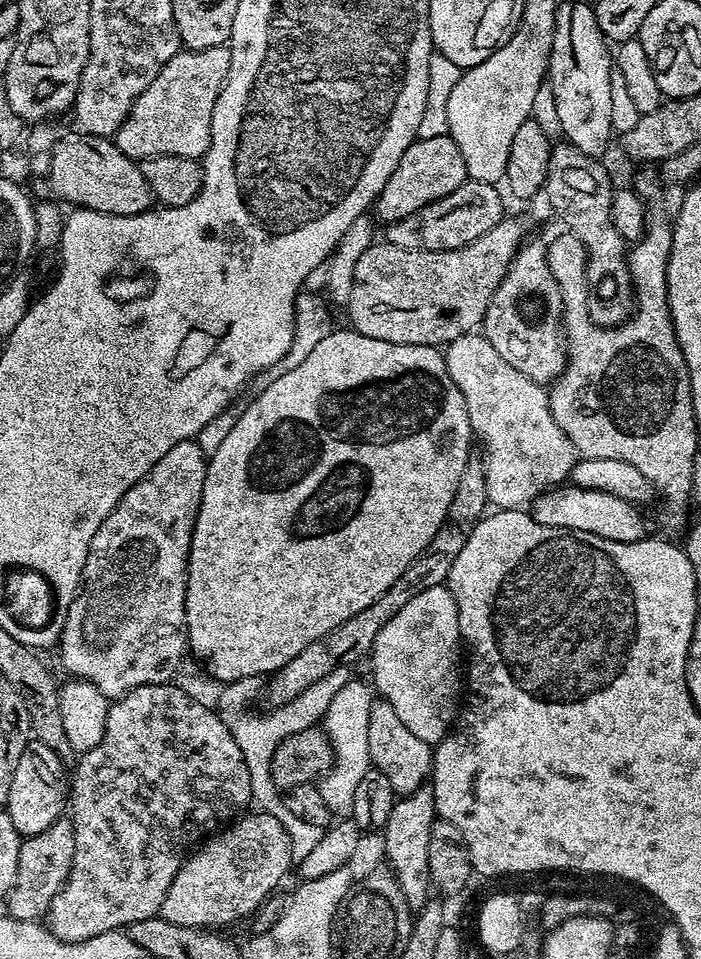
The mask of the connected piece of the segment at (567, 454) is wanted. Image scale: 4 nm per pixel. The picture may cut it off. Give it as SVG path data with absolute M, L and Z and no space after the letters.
M482 334L459 336L442 355L454 386L466 402L473 437L484 447L482 463L489 505L520 510L548 489L563 485L571 477L578 453L554 422L547 391L514 370Z

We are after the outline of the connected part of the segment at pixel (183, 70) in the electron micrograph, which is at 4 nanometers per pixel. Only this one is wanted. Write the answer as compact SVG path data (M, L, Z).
M231 47L206 48L193 52L182 50L142 90L142 94L134 102L130 114L120 129L116 131L114 142L122 154L132 157L137 162L143 162L150 156L181 156L191 160L200 160L206 154L210 146L210 122L214 114L214 102L218 102L218 94L228 77L230 70L230 58L232 57Z

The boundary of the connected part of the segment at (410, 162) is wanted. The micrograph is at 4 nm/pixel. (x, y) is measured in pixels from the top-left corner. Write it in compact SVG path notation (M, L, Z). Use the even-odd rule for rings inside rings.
M448 134L442 136L421 135L402 154L398 166L394 166L394 174L386 182L386 186L376 196L374 213L385 225L414 214L430 202L438 198L446 198L446 194L454 194L458 186L469 179L466 164L462 160L462 151Z

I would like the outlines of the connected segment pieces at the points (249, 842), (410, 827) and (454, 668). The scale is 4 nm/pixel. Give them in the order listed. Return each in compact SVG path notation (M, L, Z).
M244 814L211 838L205 839L181 864L170 890L160 907L160 915L174 922L179 928L215 929L215 924L232 924L235 920L251 917L256 909L274 890L279 889L280 879L293 867L290 838L282 822L270 814Z
M425 786L414 790L408 796L397 799L396 805L390 810L390 818L384 823L382 835L384 837L384 854L387 867L396 877L398 886L409 906L419 910L428 903L430 899L430 830L437 823L436 804L431 787Z
M439 584L430 590L422 590L422 594L414 594L414 598L410 598L410 602L406 602L406 606L402 606L402 610L398 610L382 630L378 630L378 638L370 653L371 660L371 683L383 700L394 706L394 714L402 718L402 726L430 746L439 744L448 735L462 700L462 641L458 606L452 591Z

